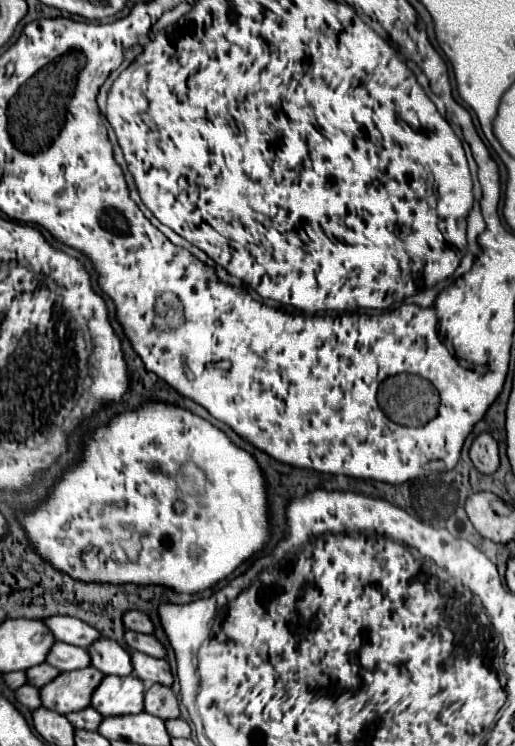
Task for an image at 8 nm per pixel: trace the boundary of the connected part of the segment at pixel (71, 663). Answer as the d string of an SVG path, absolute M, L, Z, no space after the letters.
M56 642L52 652L48 654L48 664L62 672L72 672L90 666L90 654L84 648L74 648L64 642Z

